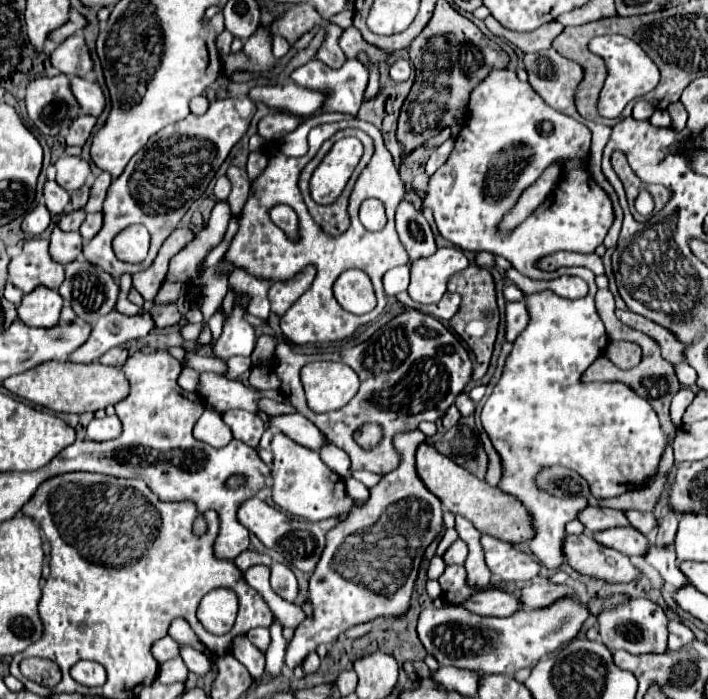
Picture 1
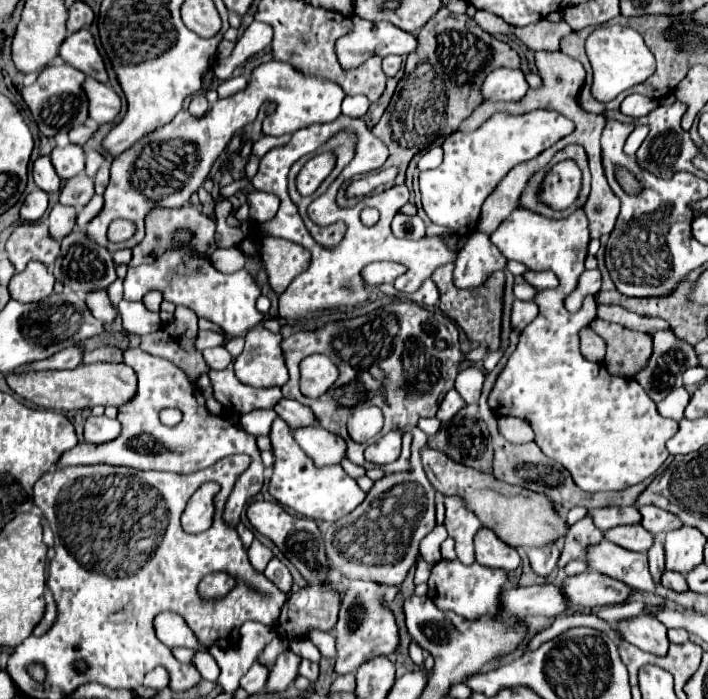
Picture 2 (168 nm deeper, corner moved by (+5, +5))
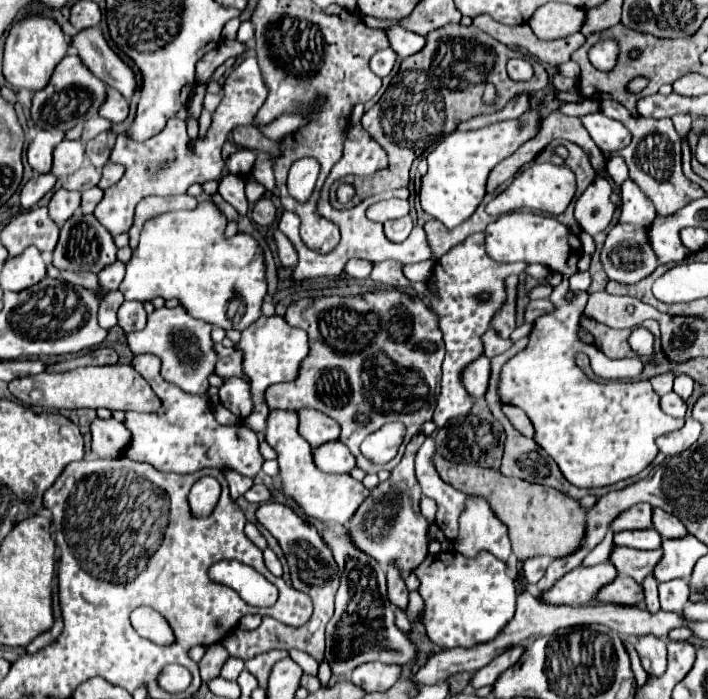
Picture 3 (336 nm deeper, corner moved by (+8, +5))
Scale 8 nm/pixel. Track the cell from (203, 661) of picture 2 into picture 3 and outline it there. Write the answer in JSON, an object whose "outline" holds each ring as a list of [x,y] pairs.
{"outline":[[[216,643],[216,645],[210,645],[208,649],[206,649],[206,653],[204,653],[204,657],[202,657],[202,661],[198,663],[200,665],[200,677],[202,677],[202,681],[210,681],[210,679],[214,679],[214,677],[218,677],[220,675],[220,669],[222,669],[222,665],[228,661],[228,651],[224,649],[224,645],[220,645],[220,643]]]}

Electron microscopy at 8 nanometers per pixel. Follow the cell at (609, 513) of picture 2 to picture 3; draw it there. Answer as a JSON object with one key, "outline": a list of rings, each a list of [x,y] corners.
{"outline":[[[638,503],[634,507],[630,507],[628,511],[620,513],[614,523],[612,523],[612,531],[630,531],[630,529],[650,529],[652,527],[652,505],[648,503]]]}

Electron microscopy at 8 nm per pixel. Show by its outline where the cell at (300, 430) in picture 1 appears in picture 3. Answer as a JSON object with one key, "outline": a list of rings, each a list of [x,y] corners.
{"outline":[[[330,441],[314,449],[314,463],[326,473],[350,473],[356,467],[356,457],[340,441]]]}

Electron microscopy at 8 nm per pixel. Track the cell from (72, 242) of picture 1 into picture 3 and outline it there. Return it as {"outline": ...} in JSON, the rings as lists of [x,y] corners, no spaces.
{"outline":[[[58,189],[50,203],[48,203],[48,209],[50,209],[50,217],[52,221],[56,221],[58,227],[64,225],[66,219],[72,217],[72,213],[80,207],[80,193],[78,191],[68,191],[68,189]]]}

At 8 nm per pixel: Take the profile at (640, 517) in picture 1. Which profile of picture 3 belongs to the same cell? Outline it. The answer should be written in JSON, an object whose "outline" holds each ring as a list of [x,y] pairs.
{"outline":[[[654,509],[654,529],[666,539],[678,539],[678,537],[688,535],[682,521],[662,509]]]}

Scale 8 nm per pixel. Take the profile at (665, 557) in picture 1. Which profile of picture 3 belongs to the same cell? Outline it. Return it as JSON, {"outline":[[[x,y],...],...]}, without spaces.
{"outline":[[[668,581],[668,583],[660,583],[658,585],[660,591],[660,605],[664,611],[682,611],[688,603],[690,597],[690,585],[688,581]]]}

